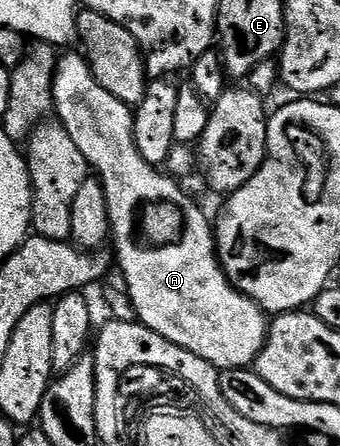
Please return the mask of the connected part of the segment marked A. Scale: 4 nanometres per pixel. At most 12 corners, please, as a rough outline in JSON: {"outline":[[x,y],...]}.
{"outline":[[81,52],[53,110],[108,199],[137,320],[219,371],[268,317]]}

